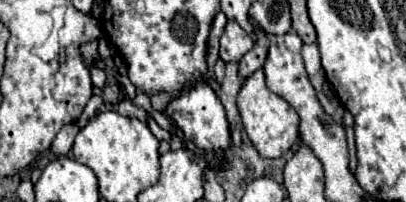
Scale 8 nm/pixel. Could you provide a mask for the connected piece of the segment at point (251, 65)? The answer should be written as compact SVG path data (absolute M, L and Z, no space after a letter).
M256 29L257 40L253 48L239 61L239 76L247 78L251 72L263 68L267 58L269 41L262 30Z

